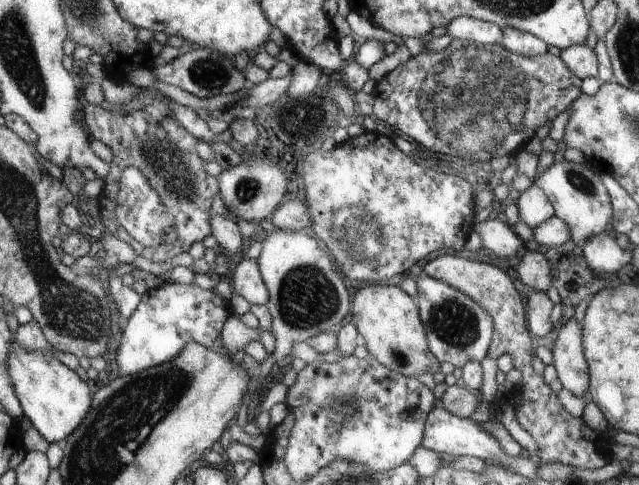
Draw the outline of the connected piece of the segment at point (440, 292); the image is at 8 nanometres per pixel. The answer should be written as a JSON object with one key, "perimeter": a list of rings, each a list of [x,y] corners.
{"perimeter":[[[424,272],[416,277],[415,282],[418,289],[416,307],[434,357],[439,362],[452,363],[454,367],[462,367],[470,361],[481,362],[488,353],[488,345],[493,343],[494,323],[490,313],[462,291],[428,277]]]}

